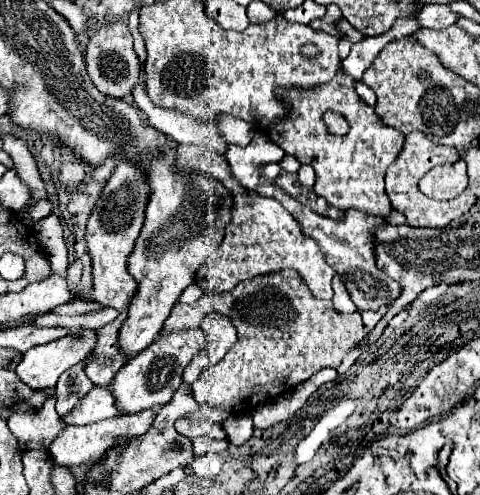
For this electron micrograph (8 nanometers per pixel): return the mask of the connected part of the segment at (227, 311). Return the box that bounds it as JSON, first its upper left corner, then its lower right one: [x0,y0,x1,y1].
[160,268,366,424]

